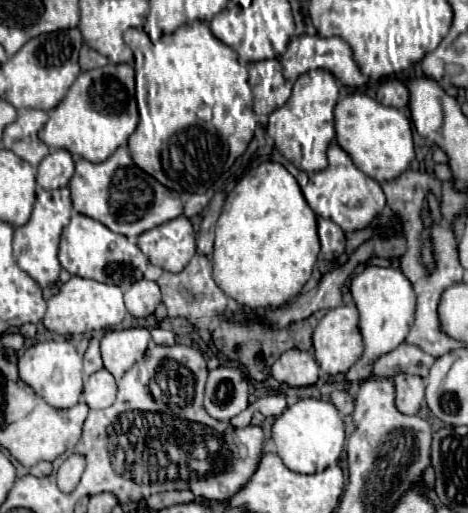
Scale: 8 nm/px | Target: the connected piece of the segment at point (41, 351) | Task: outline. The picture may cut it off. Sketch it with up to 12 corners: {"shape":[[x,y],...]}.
{"shape":[[69,341],[19,357],[19,377],[51,407],[71,409],[83,391],[83,359]]}

